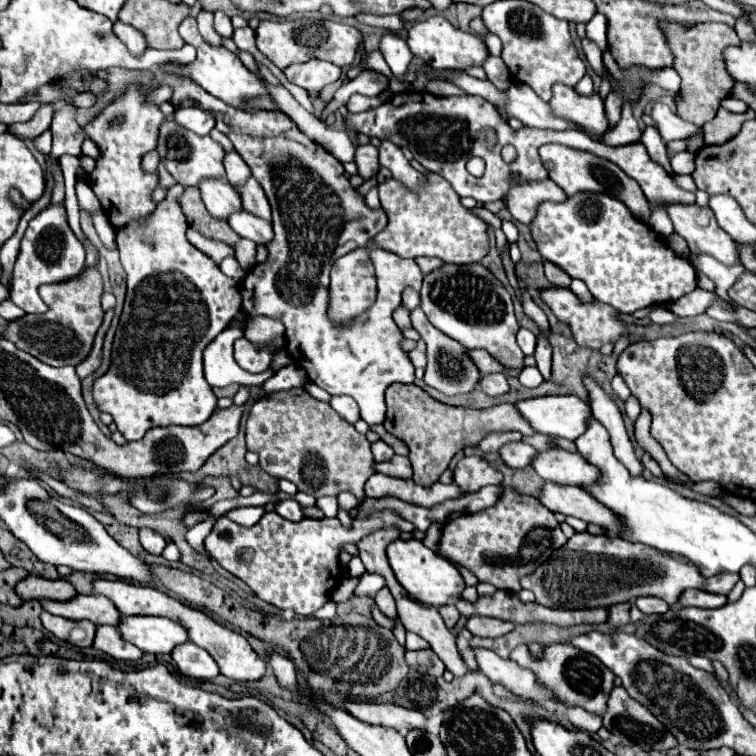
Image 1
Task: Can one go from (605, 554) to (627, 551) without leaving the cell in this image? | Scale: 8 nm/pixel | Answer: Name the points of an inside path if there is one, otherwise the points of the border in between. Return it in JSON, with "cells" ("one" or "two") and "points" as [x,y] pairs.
{"cells":"one","points":[[616,551]]}

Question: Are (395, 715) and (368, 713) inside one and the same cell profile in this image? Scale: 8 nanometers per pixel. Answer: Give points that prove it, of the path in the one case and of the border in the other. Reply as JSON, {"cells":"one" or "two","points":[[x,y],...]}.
{"cells":"one","points":[[382,712]]}

